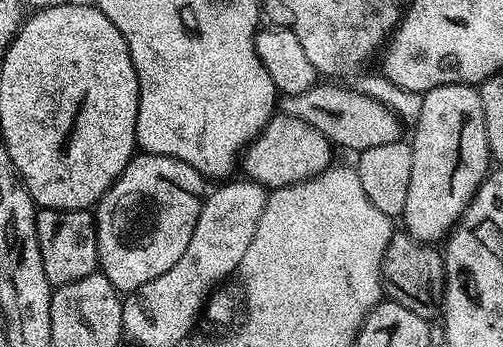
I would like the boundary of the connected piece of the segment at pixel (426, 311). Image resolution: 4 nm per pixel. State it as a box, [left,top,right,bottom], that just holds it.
[381,230,445,321]

